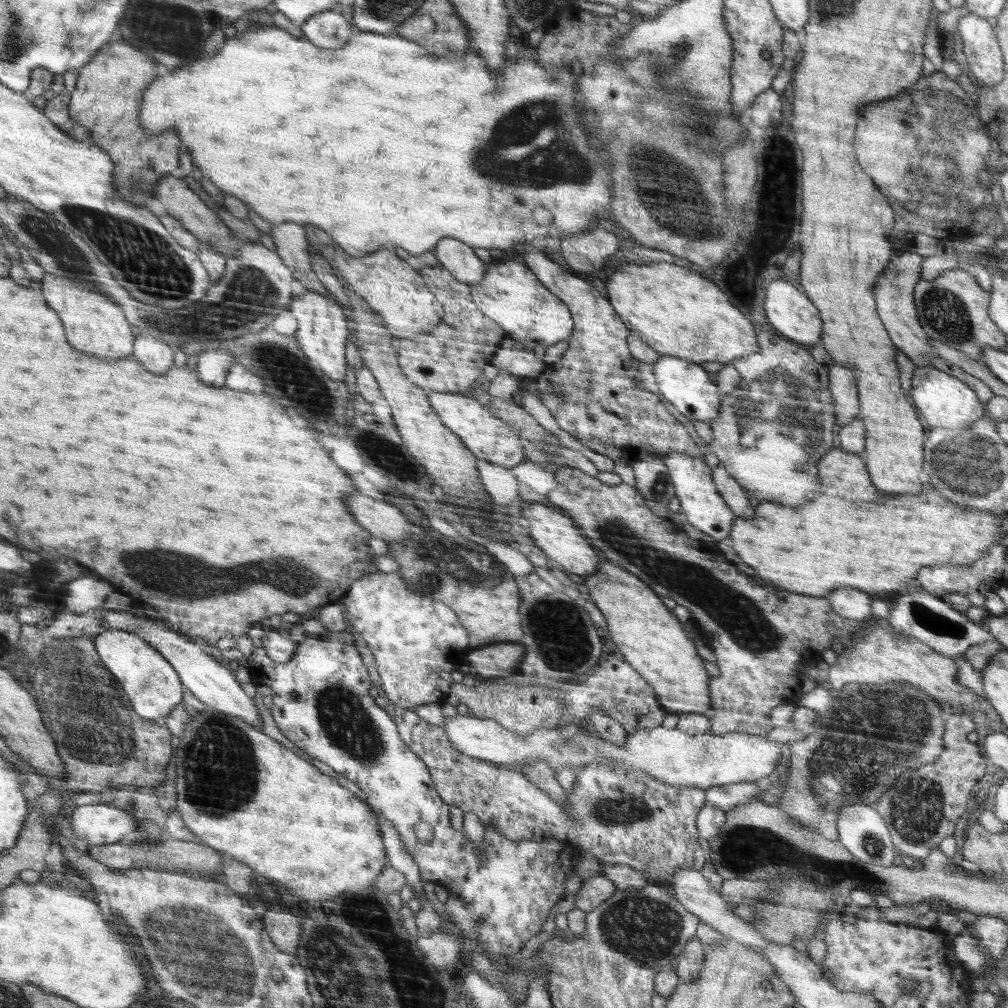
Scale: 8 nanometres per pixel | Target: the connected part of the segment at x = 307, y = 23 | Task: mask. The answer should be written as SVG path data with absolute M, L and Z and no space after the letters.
M324 9L308 17L301 26L301 31L304 38L316 46L327 49L344 46L344 43L355 33L352 24L337 9Z

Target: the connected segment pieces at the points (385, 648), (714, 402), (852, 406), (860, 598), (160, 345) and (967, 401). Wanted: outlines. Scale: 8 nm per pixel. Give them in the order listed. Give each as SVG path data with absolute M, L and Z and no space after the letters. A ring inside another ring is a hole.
M400 570L390 573L376 571L363 576L352 586L354 590L350 590L342 600L348 627L354 627L372 651L382 688L389 697L391 706L401 706L406 710L414 711L422 705L438 704L438 700L444 699L444 696L450 692L450 684L452 684L450 672L454 669L468 670L468 664L464 662L464 654L468 650L466 638L469 632L460 626L456 614L448 606L434 602L432 598L426 598L426 595L410 589ZM426 680L430 682L434 680L438 686L420 686L426 684Z
M673 355L663 356L654 363L653 371L658 390L665 401L672 403L674 408L691 421L710 423L718 416L721 408L721 395L717 383L709 371L700 368L700 364L692 364Z
M842 366L829 367L830 393L835 408L835 422L840 426L852 422L860 414L855 374Z
M838 588L826 598L830 601L830 606L833 606L832 610L842 618L859 621L866 620L872 615L870 604L874 596L870 596L867 592L854 588Z
M139 335L134 342L134 358L154 374L164 374L173 363L172 346L148 335Z
M917 366L911 384L910 401L918 408L918 414L922 416L928 429L965 429L974 421L987 417L985 405L976 397L974 390L948 373L928 366Z

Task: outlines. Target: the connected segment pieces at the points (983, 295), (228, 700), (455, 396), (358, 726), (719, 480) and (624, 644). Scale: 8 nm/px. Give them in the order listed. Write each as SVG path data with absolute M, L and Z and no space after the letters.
M964 265L952 270L945 270L935 280L920 279L913 292L913 301L917 312L918 321L928 338L941 342L950 348L963 352L977 362L982 361L982 354L986 348L1003 350L1007 344L1006 336L994 325L988 314L990 293L984 290L977 280L965 269Z
M102 611L103 631L123 630L145 638L150 646L155 647L181 675L181 682L186 688L205 706L216 709L222 713L245 719L250 725L262 728L263 721L254 699L244 693L240 683L236 681L235 668L230 664L216 661L208 649L190 641L185 635L176 634L156 622L142 622L134 618L130 612L124 611Z
M434 393L429 394L430 403L440 415L440 419L454 434L461 438L467 447L479 460L486 460L492 464L506 466L512 469L512 466L526 463L527 457L524 451L524 444L520 444L520 438L510 430L508 424L503 420L498 420L493 414L490 414L484 404L478 404L474 396L470 393Z
M348 629L326 631L324 638L307 634L305 639L297 643L292 658L285 663L267 659L261 644L256 645L247 661L251 678L256 683L264 683L274 692L270 695L273 700L270 714L282 734L310 757L328 764L366 793L366 803L374 812L386 818L400 834L400 842L406 852L414 857L422 879L431 885L440 884L449 894L474 905L475 914L480 914L481 918L480 935L475 942L477 950L498 952L509 957L520 952L526 940L540 932L538 926L546 922L548 910L564 896L564 880L578 876L574 856L577 850L566 840L554 837L542 841L514 842L498 832L497 827L484 827L484 841L478 847L468 841L464 830L456 830L452 822L452 808L437 793L428 767L404 744L393 718L368 696L370 676Z
M721 463L713 469L712 475L722 498L725 499L736 518L752 518L754 508L750 506L752 502L748 502L748 500L752 499L746 498L746 490L728 475Z
M608 560L602 563L600 572L590 575L588 588L594 594L588 598L604 615L611 639L626 662L632 664L641 674L650 678L650 686L658 702L671 713L704 713L712 704L708 674L702 666L702 658L696 654L692 640L684 634L680 622L660 602L658 594L637 575L630 574Z

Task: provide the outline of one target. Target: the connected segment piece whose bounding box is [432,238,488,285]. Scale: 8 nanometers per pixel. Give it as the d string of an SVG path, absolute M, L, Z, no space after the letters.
M446 238L446 242L439 242L432 250L437 251L442 266L462 282L469 282L472 285L481 281L487 273L488 265L474 253L473 247L465 242Z

